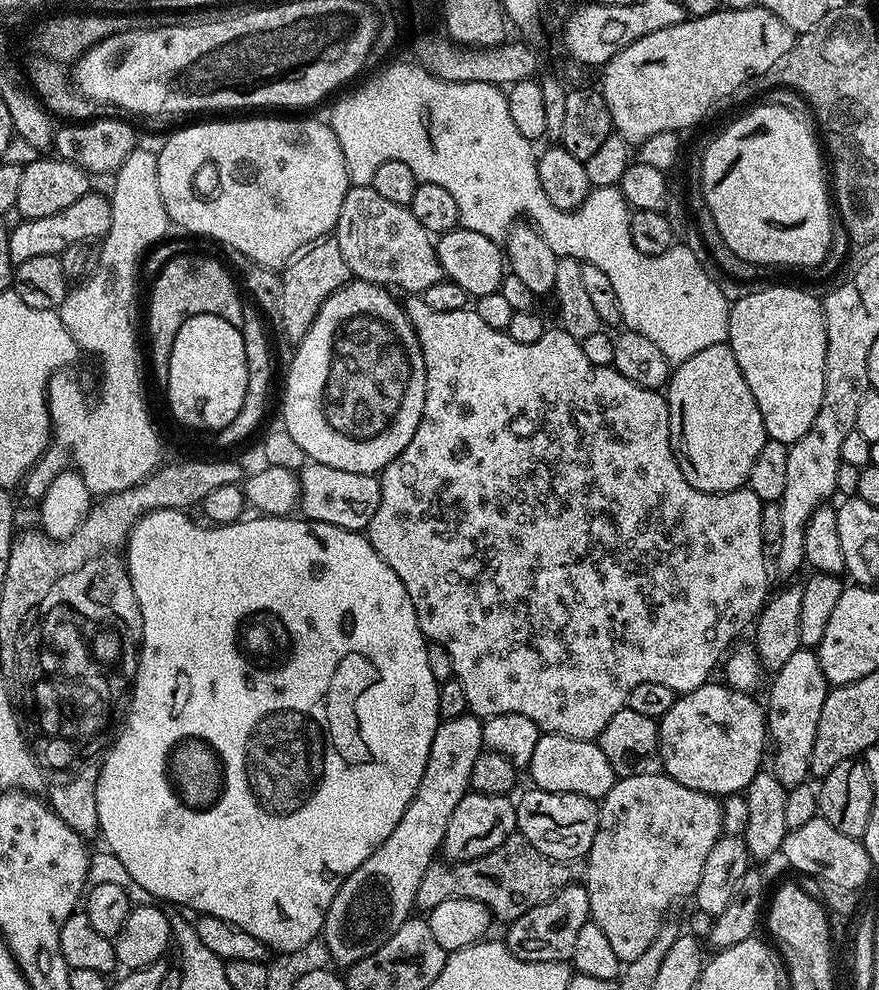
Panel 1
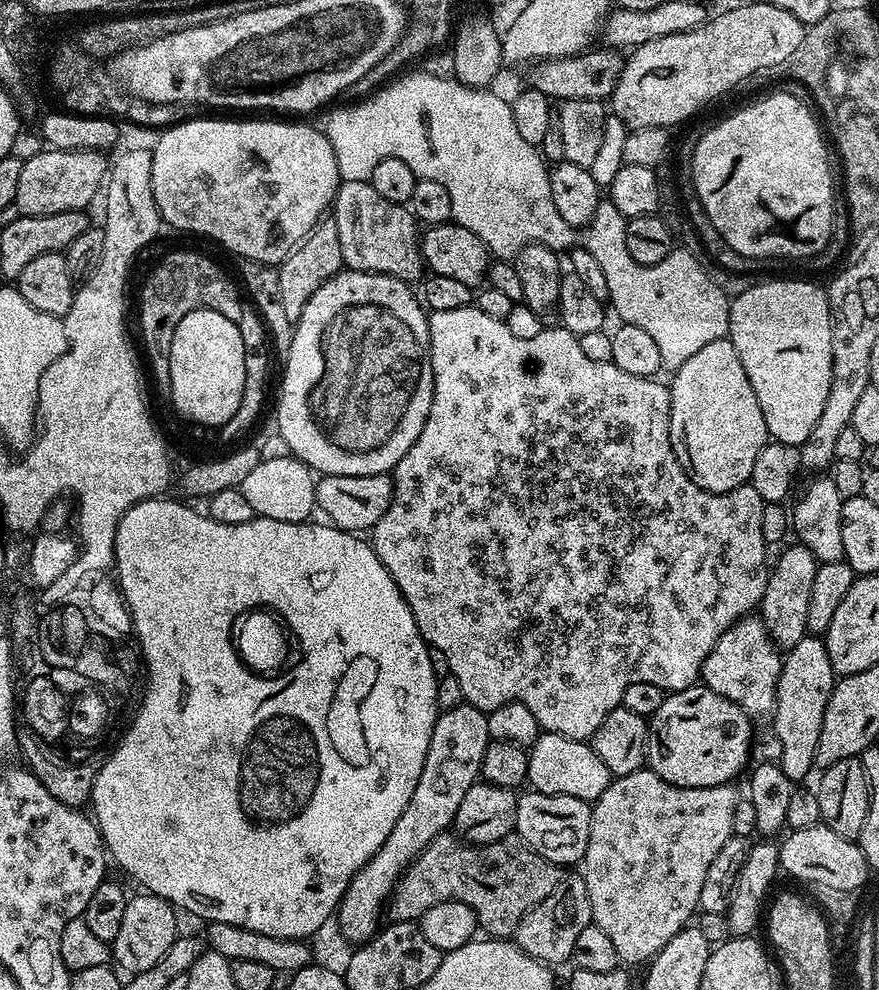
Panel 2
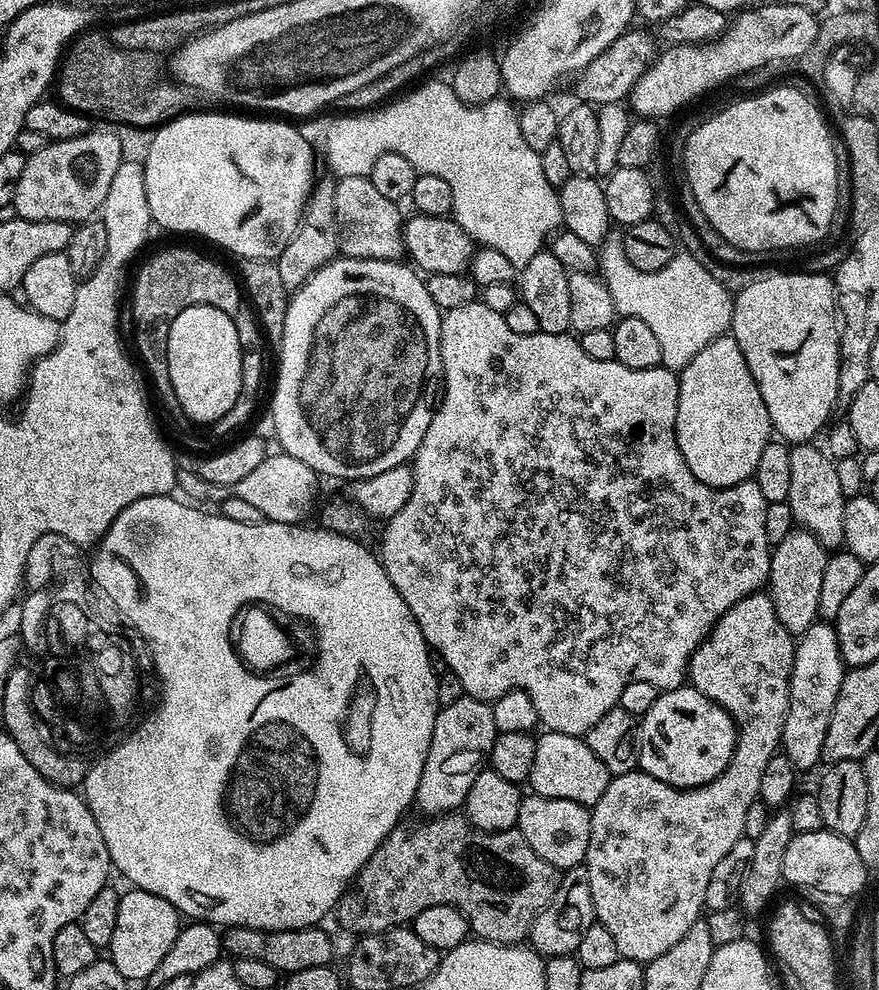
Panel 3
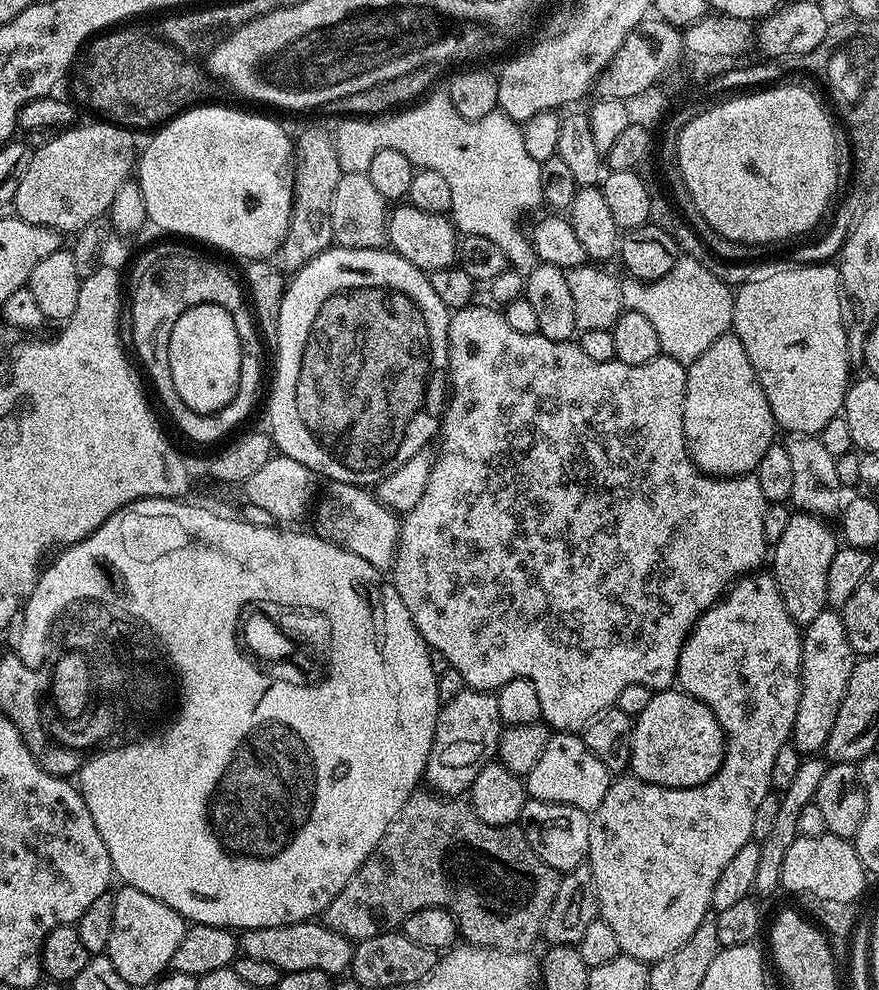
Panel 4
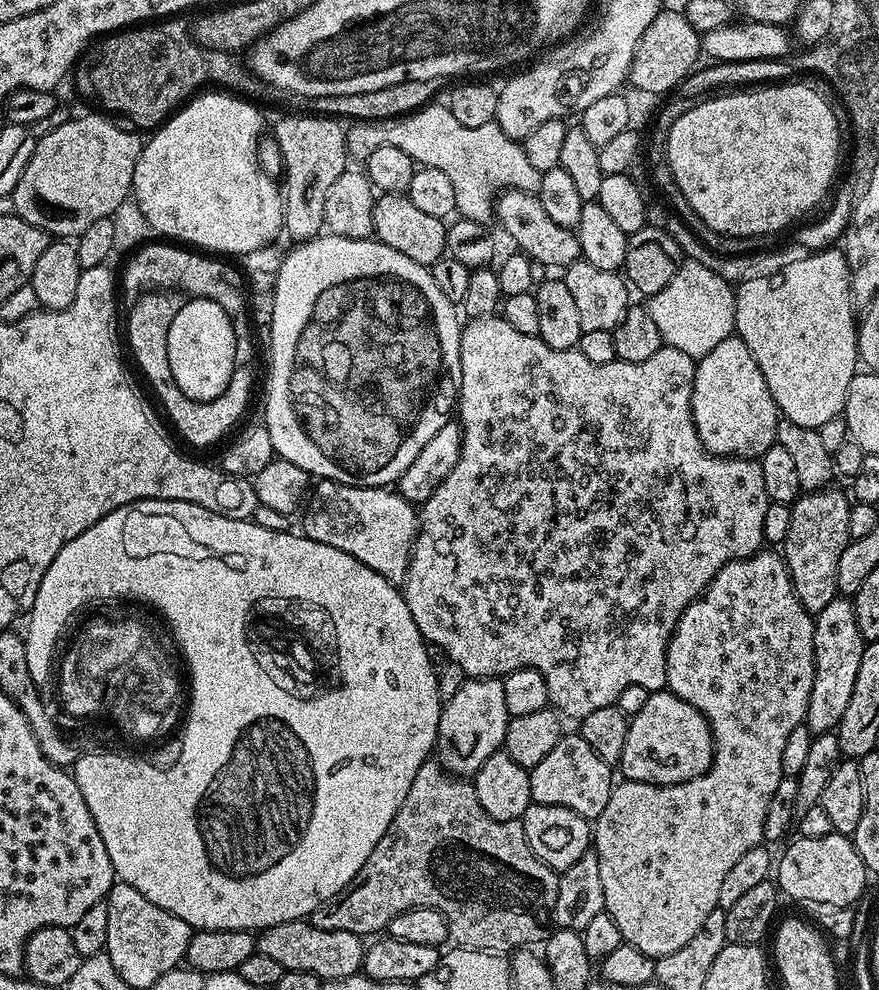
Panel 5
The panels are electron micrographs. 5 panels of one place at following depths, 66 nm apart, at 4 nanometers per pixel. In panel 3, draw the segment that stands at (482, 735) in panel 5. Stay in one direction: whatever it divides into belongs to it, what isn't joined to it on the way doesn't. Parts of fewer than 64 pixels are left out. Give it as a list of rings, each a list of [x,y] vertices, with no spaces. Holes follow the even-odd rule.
[[[463,695],[458,702],[450,702],[450,706],[441,708],[434,722],[426,766],[422,766],[415,807],[428,812],[424,814],[429,817],[455,813],[467,798],[470,786],[474,786],[474,778],[478,778],[485,767],[486,753],[492,749],[496,734],[492,705],[487,700]]]

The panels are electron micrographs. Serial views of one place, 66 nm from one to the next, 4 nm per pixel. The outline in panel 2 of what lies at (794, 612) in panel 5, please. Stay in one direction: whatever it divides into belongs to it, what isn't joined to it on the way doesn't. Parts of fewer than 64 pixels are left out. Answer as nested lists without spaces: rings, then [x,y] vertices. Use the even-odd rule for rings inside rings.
[[[749,614],[742,620],[734,621],[726,634],[718,638],[700,674],[705,688],[734,702],[749,718],[767,717],[776,707],[776,687],[781,663],[781,649],[770,638],[763,620],[759,615]],[[641,770],[615,777],[592,804],[590,838],[584,851],[582,875],[590,894],[592,923],[608,935],[625,965],[647,965],[658,950],[693,919],[700,907],[706,870],[710,870],[710,862],[718,858],[718,850],[733,836],[738,793],[732,787],[731,783],[726,783],[709,788],[679,788],[658,778],[651,770]]]

